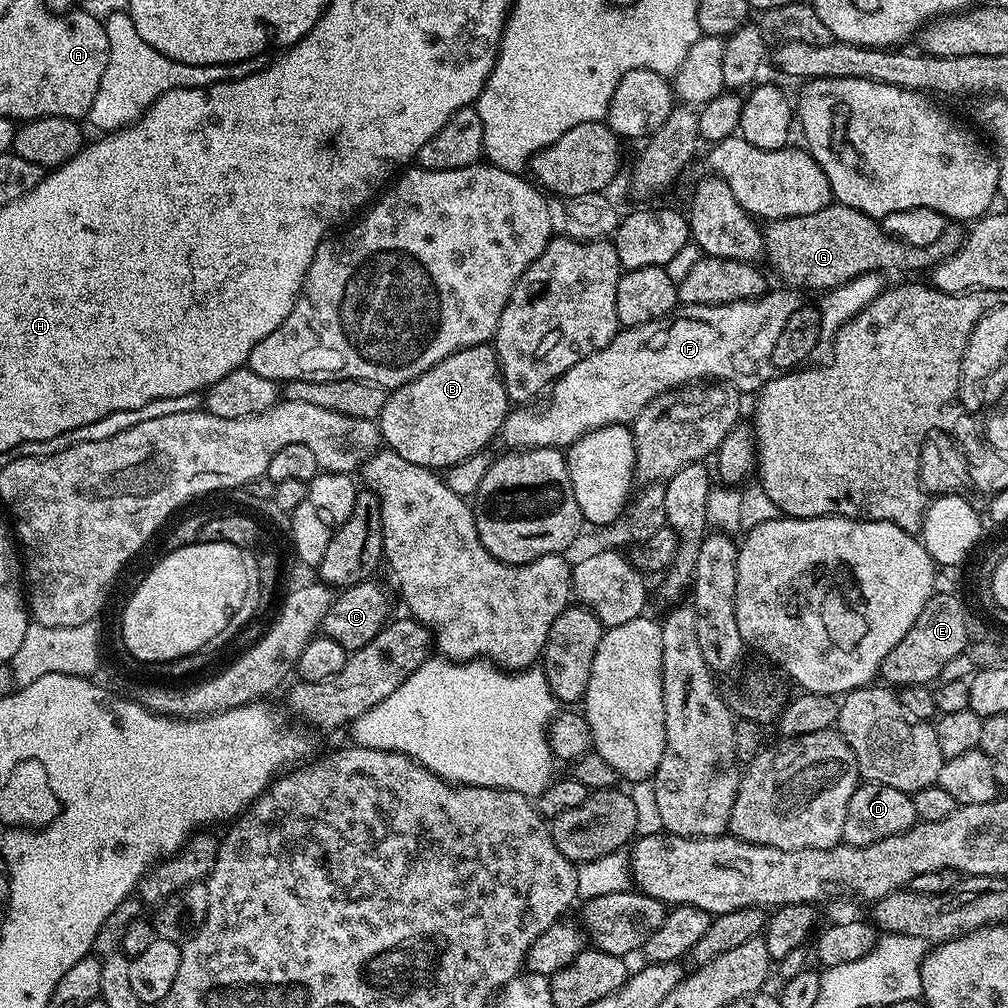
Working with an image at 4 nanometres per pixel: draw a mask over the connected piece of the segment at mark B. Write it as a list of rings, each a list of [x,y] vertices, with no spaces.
[[[487,343],[458,350],[401,388],[391,389],[386,406],[382,406],[378,427],[383,443],[391,451],[406,458],[406,462],[441,470],[440,468],[448,468],[451,464],[460,464],[463,460],[470,459],[492,439],[495,441],[509,411],[510,401],[504,380],[500,377],[500,360],[496,357],[495,347]]]

